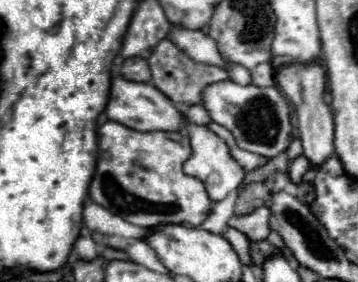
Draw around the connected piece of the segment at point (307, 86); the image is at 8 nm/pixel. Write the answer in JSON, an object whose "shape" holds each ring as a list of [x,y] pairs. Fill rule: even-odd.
{"shape":[[[294,64],[284,66],[276,72],[276,84],[280,92],[294,104],[298,114],[298,132],[302,140],[302,156],[308,158],[310,166],[324,164],[334,154],[334,120],[332,112],[322,100],[324,86],[326,86],[326,74],[320,68],[320,64]]]}

